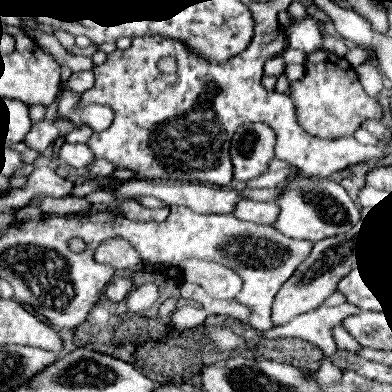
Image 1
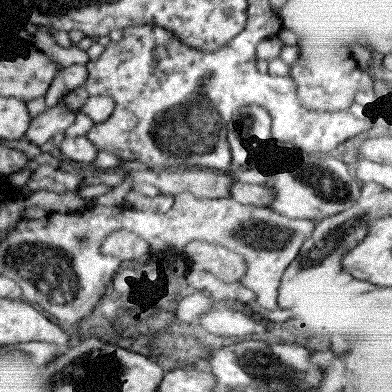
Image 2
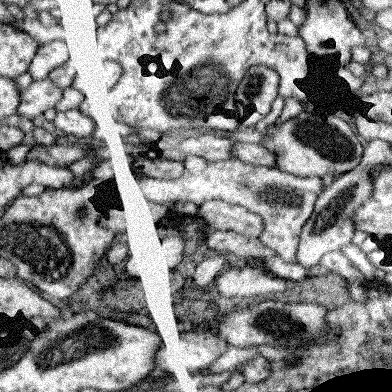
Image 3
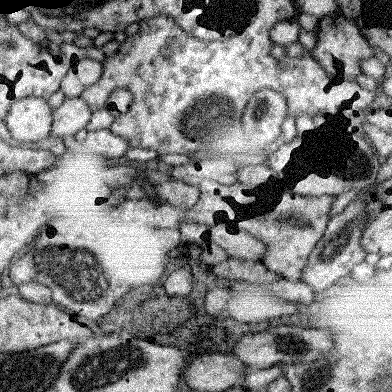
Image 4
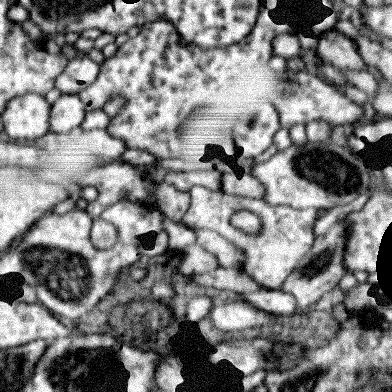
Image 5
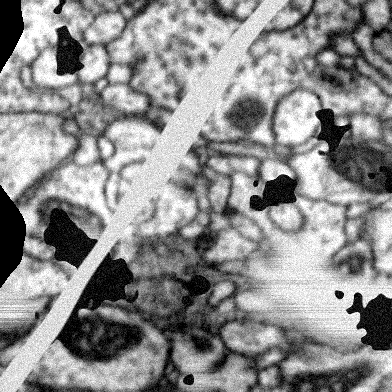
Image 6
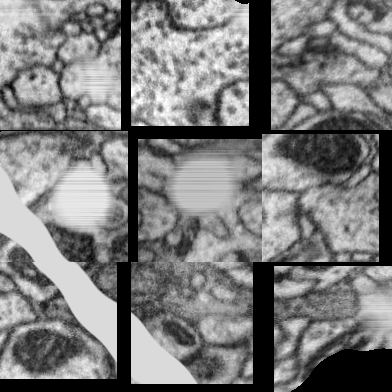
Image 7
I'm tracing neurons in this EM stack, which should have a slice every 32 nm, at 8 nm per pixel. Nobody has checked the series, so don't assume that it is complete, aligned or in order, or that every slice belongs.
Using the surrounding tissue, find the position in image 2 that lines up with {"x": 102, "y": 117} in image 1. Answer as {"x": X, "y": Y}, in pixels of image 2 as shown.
{"x": 99, "y": 109}

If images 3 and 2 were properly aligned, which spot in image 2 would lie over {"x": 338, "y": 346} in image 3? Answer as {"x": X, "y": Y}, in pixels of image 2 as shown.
{"x": 314, "y": 390}

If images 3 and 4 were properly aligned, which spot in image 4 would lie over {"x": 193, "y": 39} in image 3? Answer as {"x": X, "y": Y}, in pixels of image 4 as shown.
{"x": 198, "y": 65}

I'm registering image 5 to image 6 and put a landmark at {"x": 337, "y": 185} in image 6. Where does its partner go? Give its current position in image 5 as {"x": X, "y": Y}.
{"x": 298, "y": 190}

